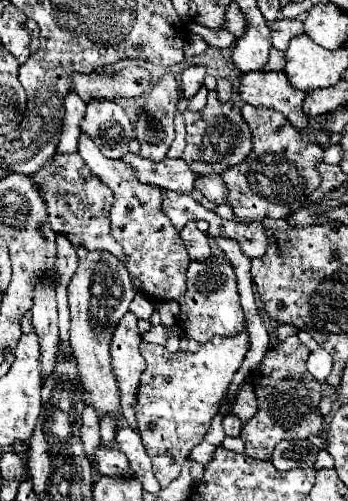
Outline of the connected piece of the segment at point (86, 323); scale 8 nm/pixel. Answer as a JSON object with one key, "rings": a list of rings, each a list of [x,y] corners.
{"rings":[[[84,247],[76,249],[78,255],[78,269],[68,285],[68,303],[72,315],[70,327],[70,343],[78,361],[78,373],[84,383],[84,401],[98,411],[98,417],[112,413],[120,419],[120,399],[118,399],[118,385],[110,365],[110,339],[114,333],[116,323],[128,311],[130,301],[134,299],[136,291],[130,283],[130,275],[126,267],[106,251],[88,251]]]}

